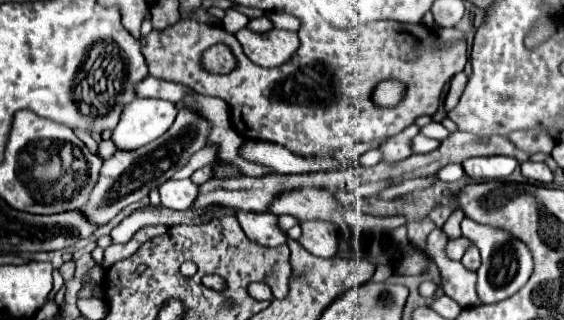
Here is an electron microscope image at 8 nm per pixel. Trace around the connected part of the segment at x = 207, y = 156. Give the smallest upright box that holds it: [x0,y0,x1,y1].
[174,144,220,178]

